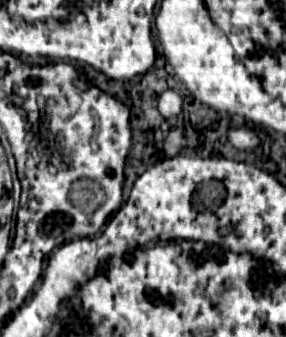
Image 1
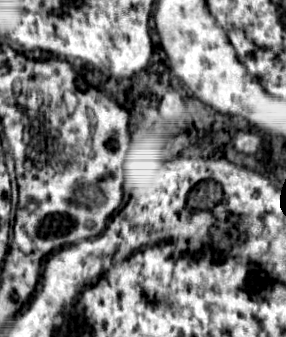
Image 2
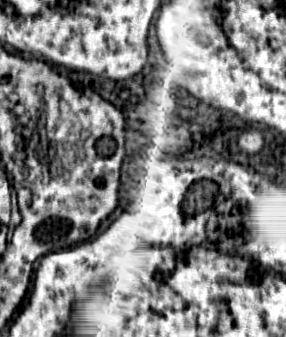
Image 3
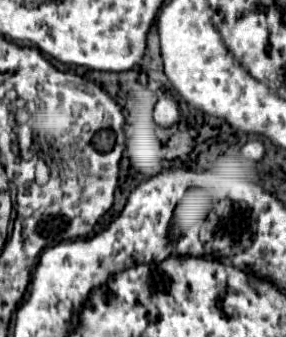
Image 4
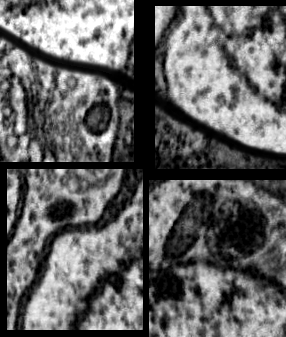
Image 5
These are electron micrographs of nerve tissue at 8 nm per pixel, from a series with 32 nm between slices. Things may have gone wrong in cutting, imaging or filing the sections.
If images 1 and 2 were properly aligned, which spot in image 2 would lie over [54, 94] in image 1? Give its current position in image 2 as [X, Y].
[55, 93]

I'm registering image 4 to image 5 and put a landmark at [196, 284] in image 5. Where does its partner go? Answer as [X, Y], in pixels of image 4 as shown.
[188, 281]

